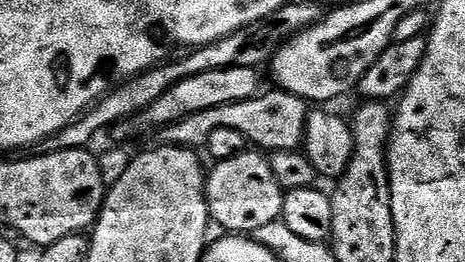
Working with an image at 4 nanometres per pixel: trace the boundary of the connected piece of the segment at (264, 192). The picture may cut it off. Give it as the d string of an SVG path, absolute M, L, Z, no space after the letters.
M245 149L240 154L235 154L229 159L223 159L212 164L205 181L205 200L209 206L209 218L217 223L225 233L256 233L263 229L263 225L278 222L283 209L285 192L282 191L279 181L275 181L275 173L271 173L268 158L260 150Z

